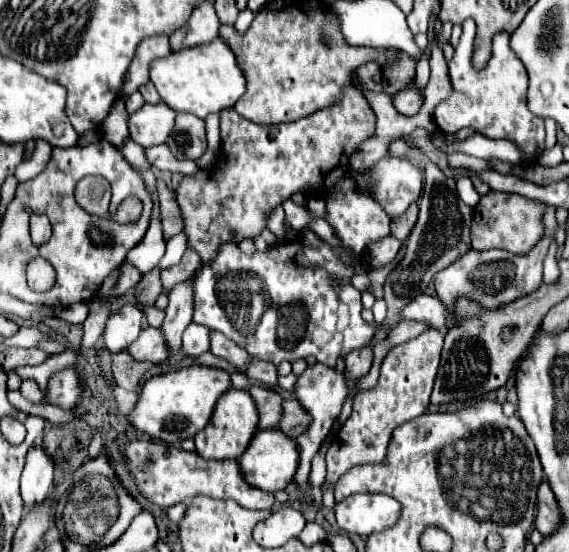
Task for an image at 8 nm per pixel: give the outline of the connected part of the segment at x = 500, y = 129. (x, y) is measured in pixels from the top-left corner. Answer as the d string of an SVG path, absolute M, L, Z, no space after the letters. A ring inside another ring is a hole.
M466 19L462 23L462 37L454 51L454 57L448 65L450 79L454 93L450 99L442 101L436 111L434 119L438 129L444 133L458 131L462 127L472 127L484 137L490 139L510 139L528 161L536 161L536 157L546 149L544 143L544 119L534 115L526 105L526 89L528 89L528 75L522 61L510 49L508 33L498 33L492 39L492 57L488 59L486 67L474 71L472 65L472 43L476 35L476 23Z

